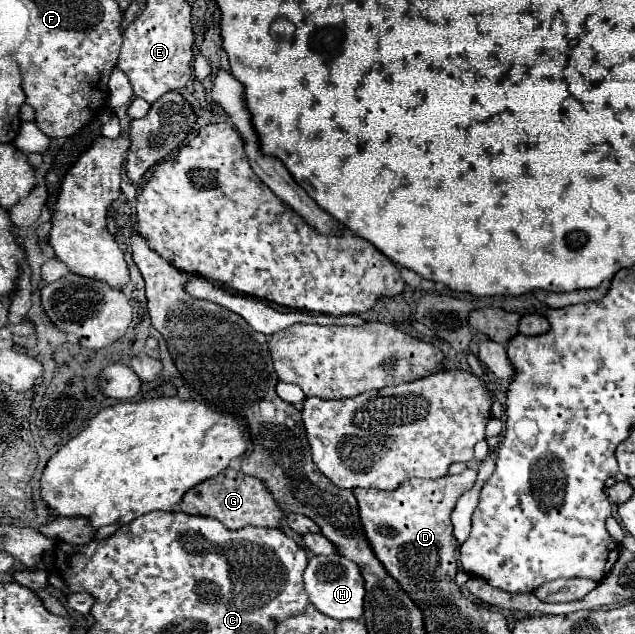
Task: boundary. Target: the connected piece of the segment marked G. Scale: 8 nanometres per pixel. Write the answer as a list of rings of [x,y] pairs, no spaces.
[[[230,467],[226,471],[222,471],[222,473],[218,473],[214,479],[206,479],[206,481],[198,483],[198,487],[192,487],[184,495],[184,499],[180,503],[180,511],[188,513],[188,515],[214,517],[232,531],[242,529],[246,525],[280,529],[282,527],[280,521],[284,517],[282,509],[278,507],[272,493],[262,483],[262,479],[252,477],[252,475],[244,475],[242,471],[234,471]]]

